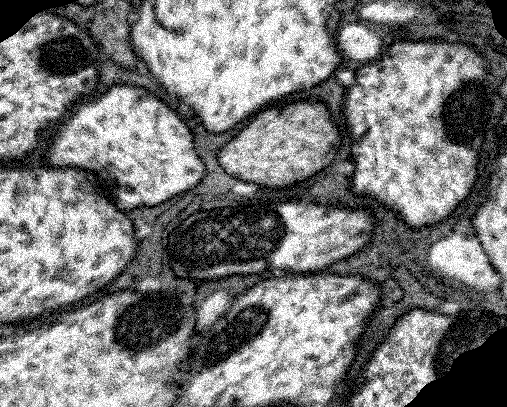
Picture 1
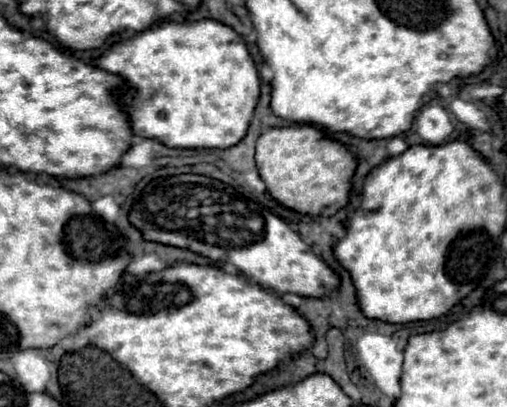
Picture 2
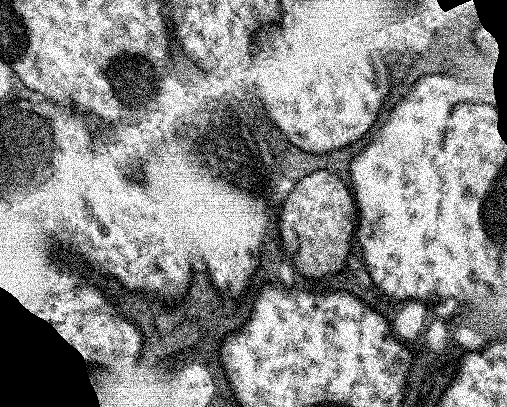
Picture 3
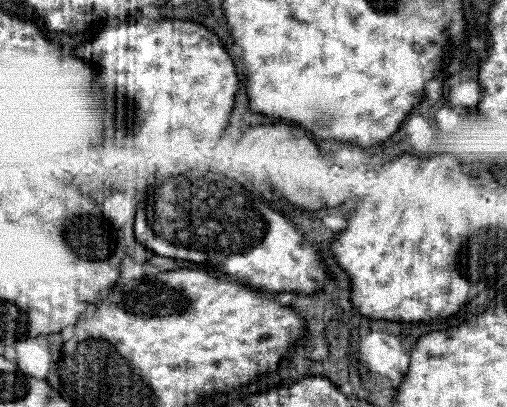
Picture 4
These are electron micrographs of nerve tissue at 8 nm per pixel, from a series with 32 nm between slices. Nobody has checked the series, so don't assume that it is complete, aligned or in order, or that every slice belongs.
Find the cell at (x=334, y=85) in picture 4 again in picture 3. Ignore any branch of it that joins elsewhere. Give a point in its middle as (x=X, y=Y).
(x=442, y=195)

